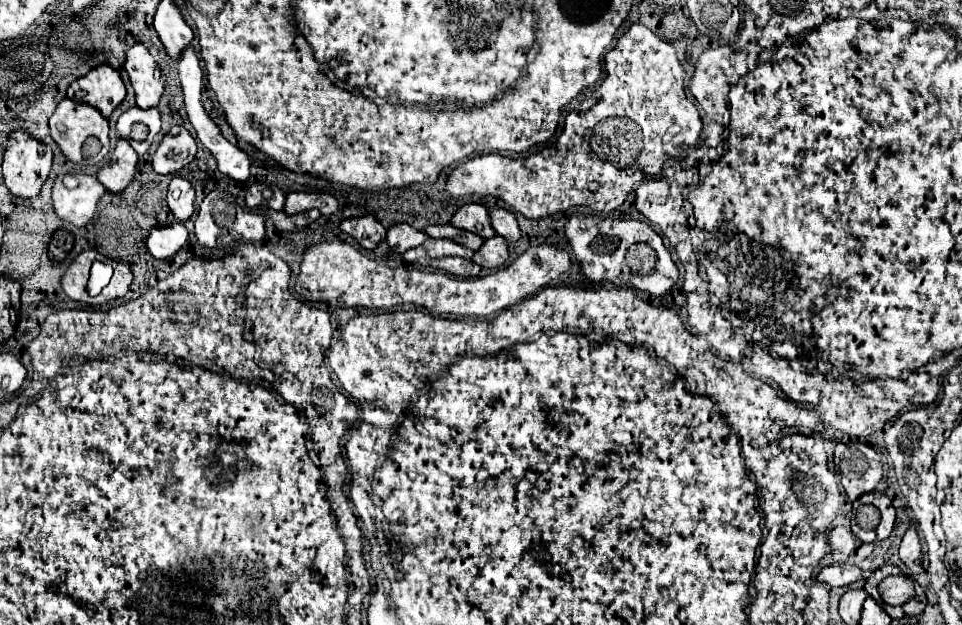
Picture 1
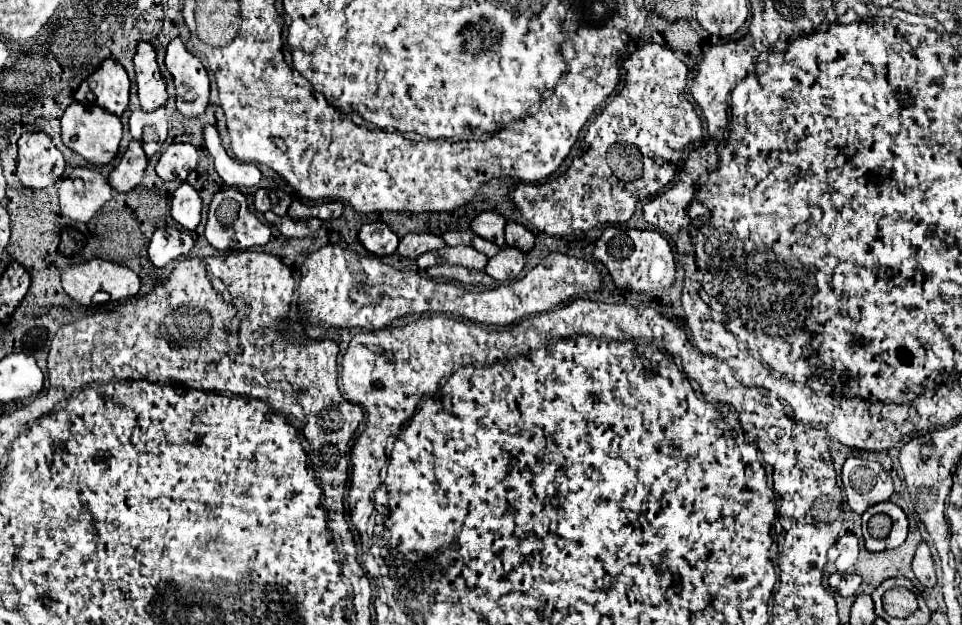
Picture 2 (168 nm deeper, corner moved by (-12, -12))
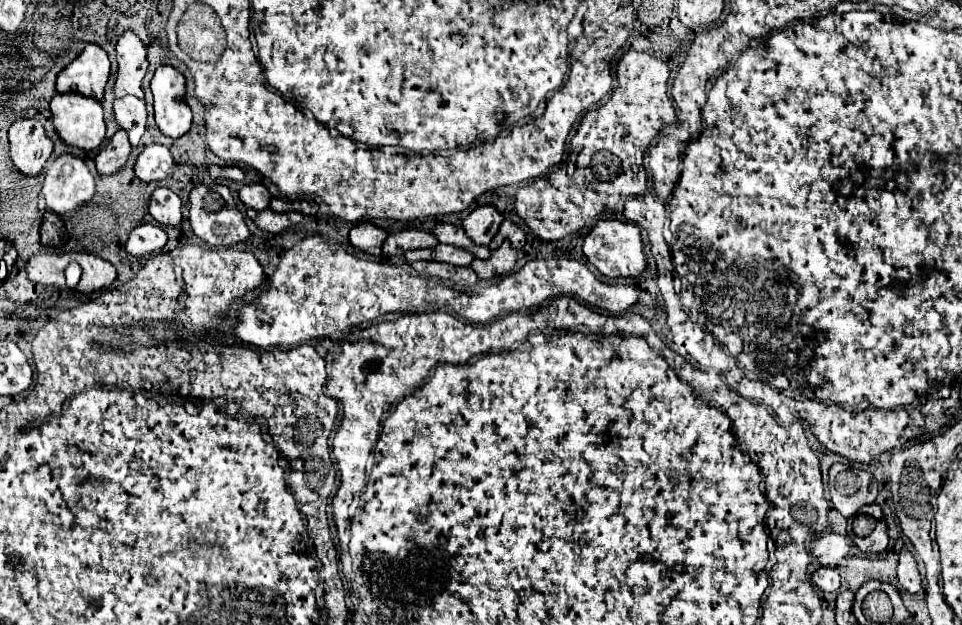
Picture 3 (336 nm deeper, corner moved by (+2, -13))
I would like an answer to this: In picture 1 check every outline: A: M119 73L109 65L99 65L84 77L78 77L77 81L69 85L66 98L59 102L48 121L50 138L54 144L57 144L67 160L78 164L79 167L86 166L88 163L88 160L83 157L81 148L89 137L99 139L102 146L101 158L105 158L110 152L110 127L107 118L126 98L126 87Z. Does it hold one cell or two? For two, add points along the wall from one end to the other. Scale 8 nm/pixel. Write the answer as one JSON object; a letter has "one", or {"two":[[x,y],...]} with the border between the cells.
{"A":{"two":[[66,98],[89,104],[106,118]]}}

